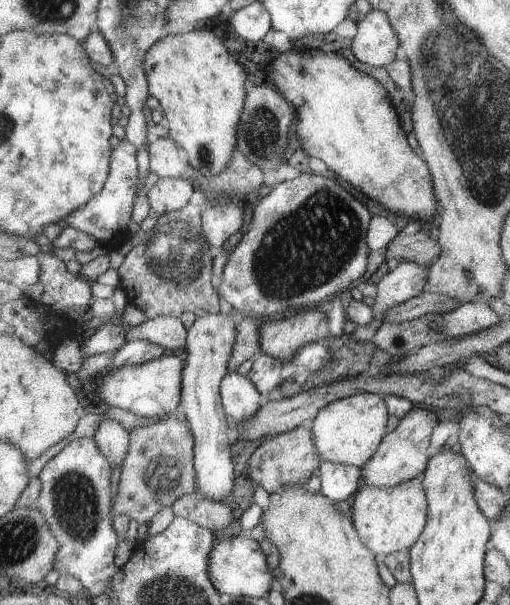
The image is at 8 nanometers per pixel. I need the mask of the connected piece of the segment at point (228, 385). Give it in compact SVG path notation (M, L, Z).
M228 372L221 382L220 392L226 413L234 423L240 424L247 418L256 416L266 404L252 379L237 372Z

